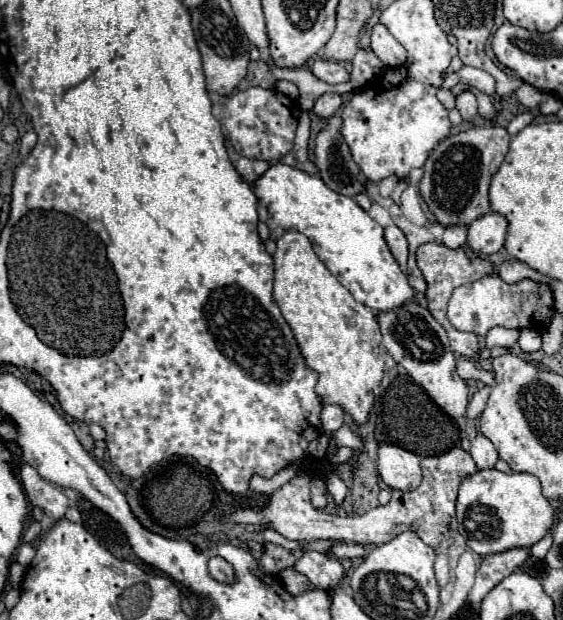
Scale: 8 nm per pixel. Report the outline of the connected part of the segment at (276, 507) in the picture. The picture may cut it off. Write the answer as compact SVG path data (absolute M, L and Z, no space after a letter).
M457 444L455 448L447 450L445 454L435 456L421 456L421 468L423 468L423 480L413 490L391 490L393 498L387 506L377 506L363 516L339 516L339 514L327 514L317 508L313 508L309 498L309 476L299 474L289 484L279 488L271 494L269 506L261 512L255 512L253 508L231 512L229 518L239 524L263 524L269 522L273 530L277 530L287 540L345 540L345 542L357 542L361 546L367 544L385 544L389 538L395 538L397 534L411 530L415 532L427 546L431 546L437 552L445 552L457 536L457 520L455 520L455 500L457 500L457 488L463 478L477 472L477 466L469 452Z

